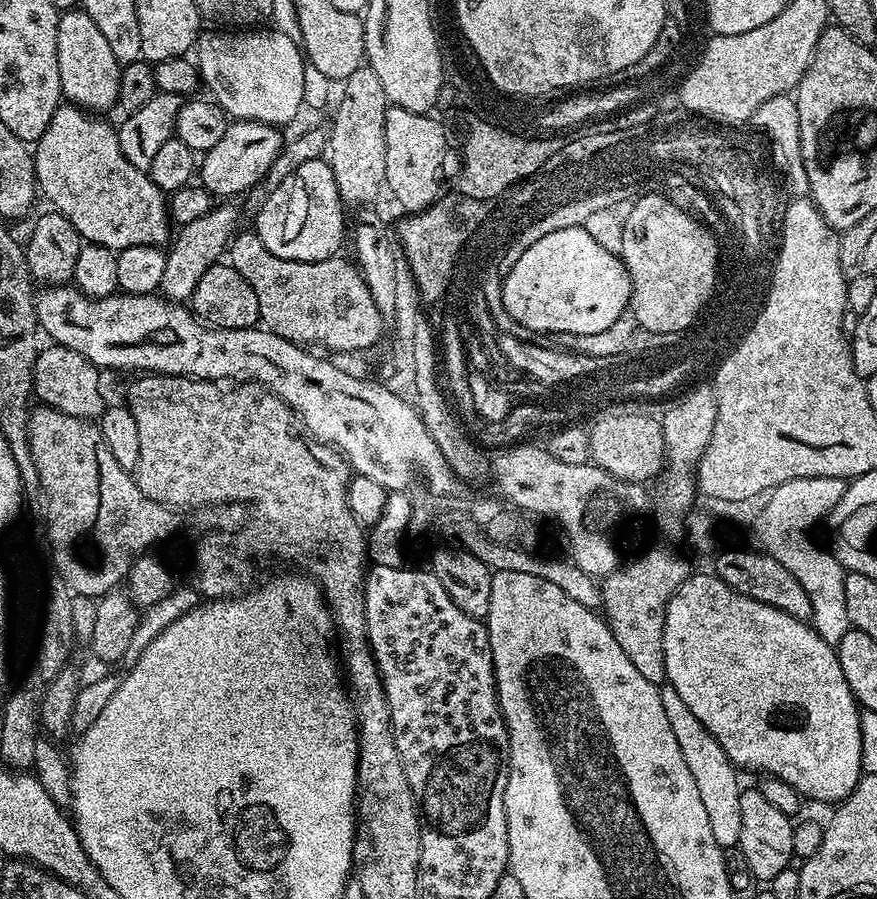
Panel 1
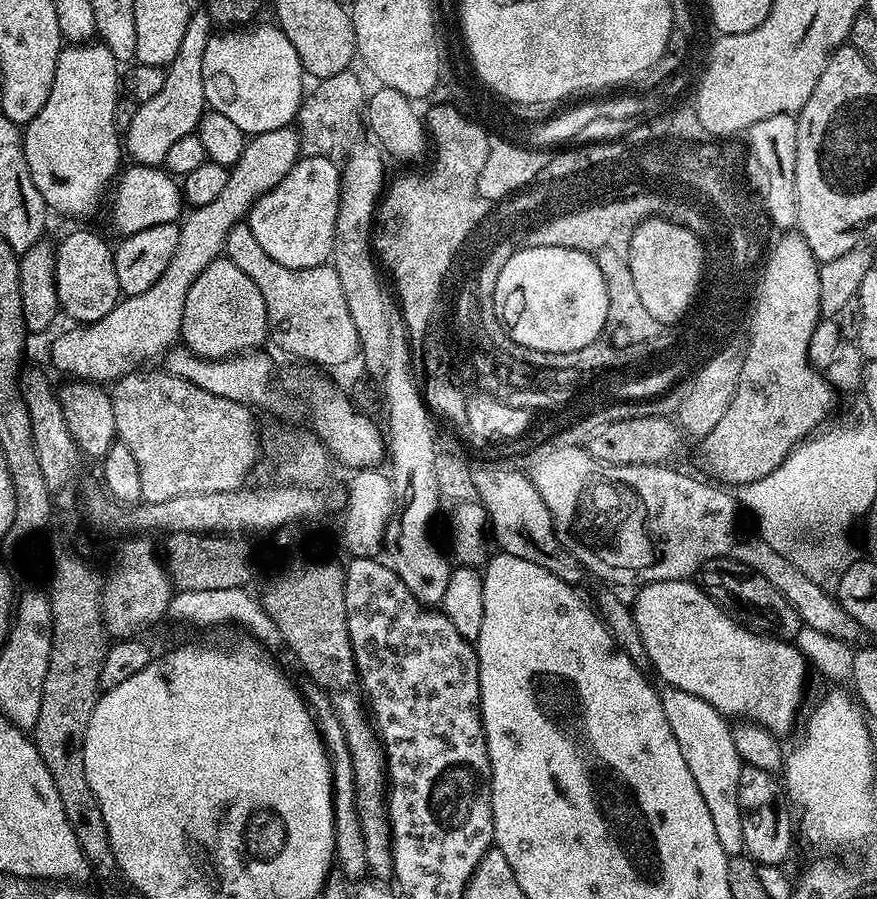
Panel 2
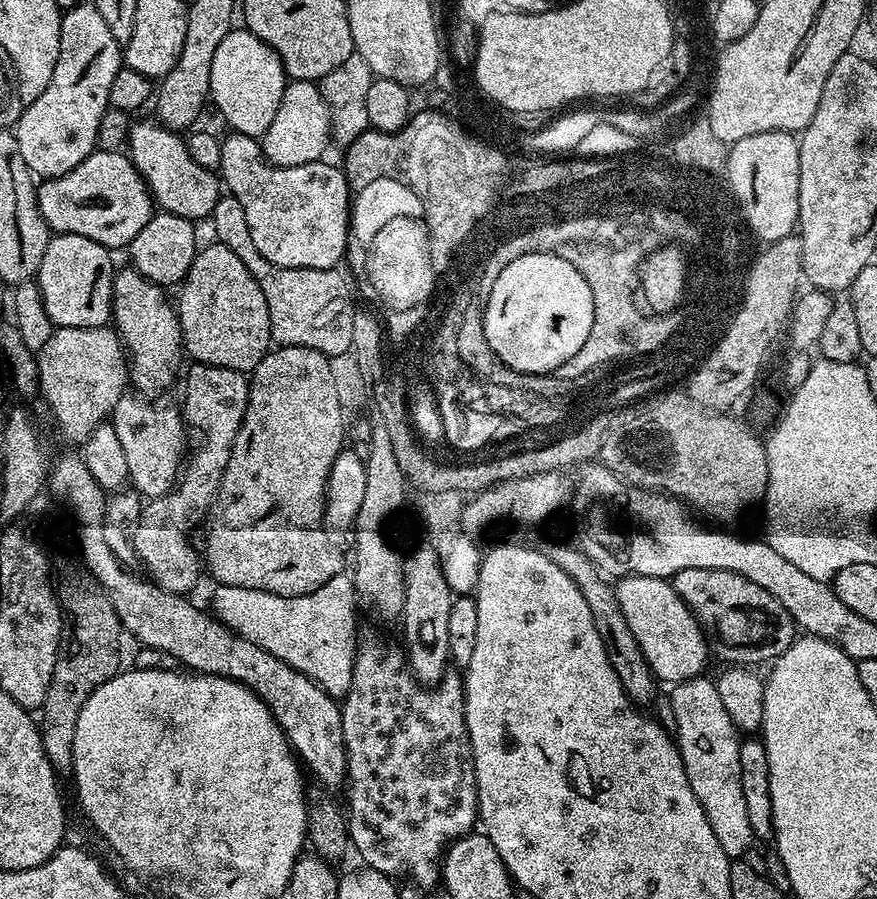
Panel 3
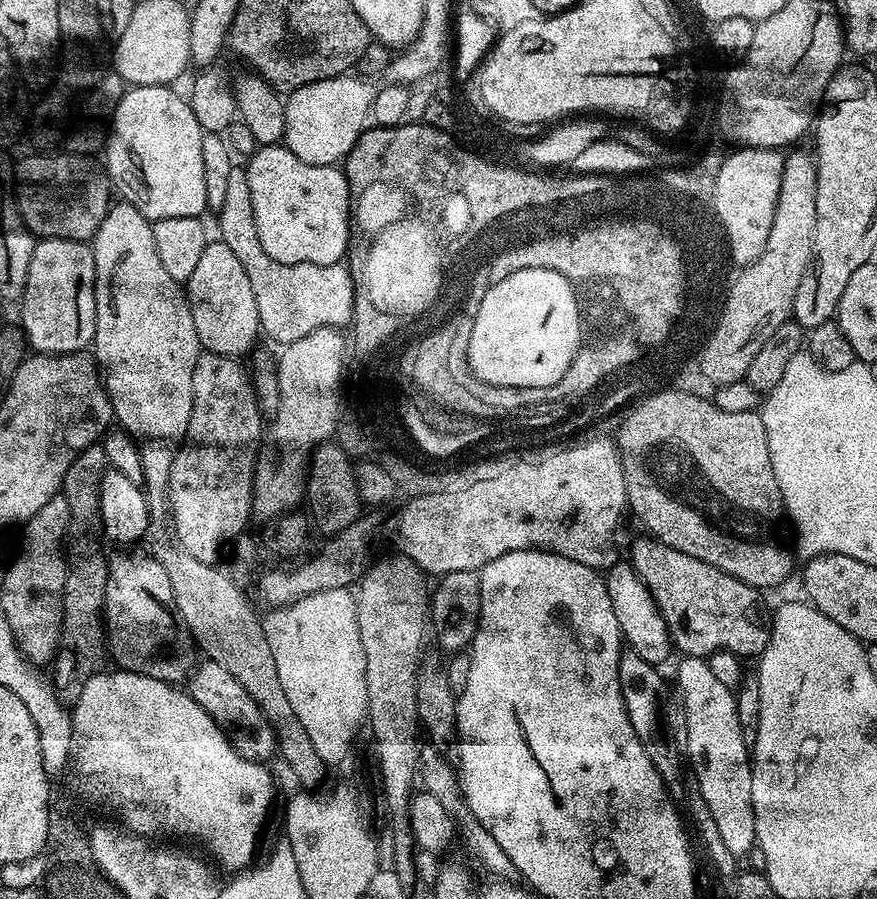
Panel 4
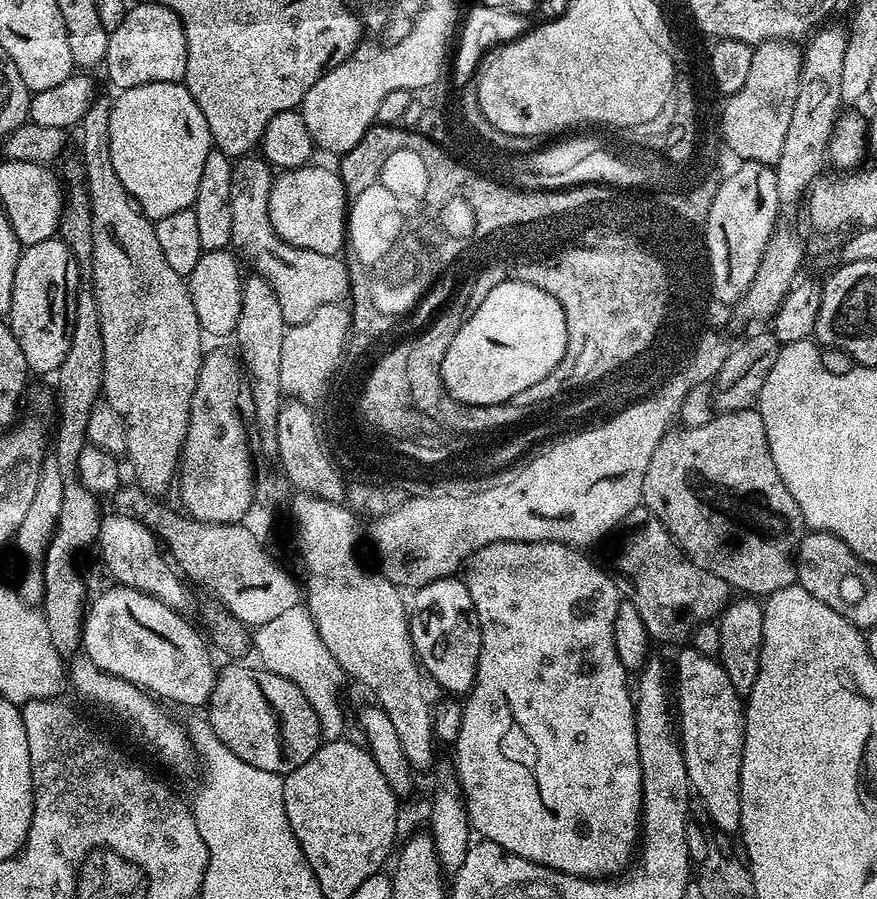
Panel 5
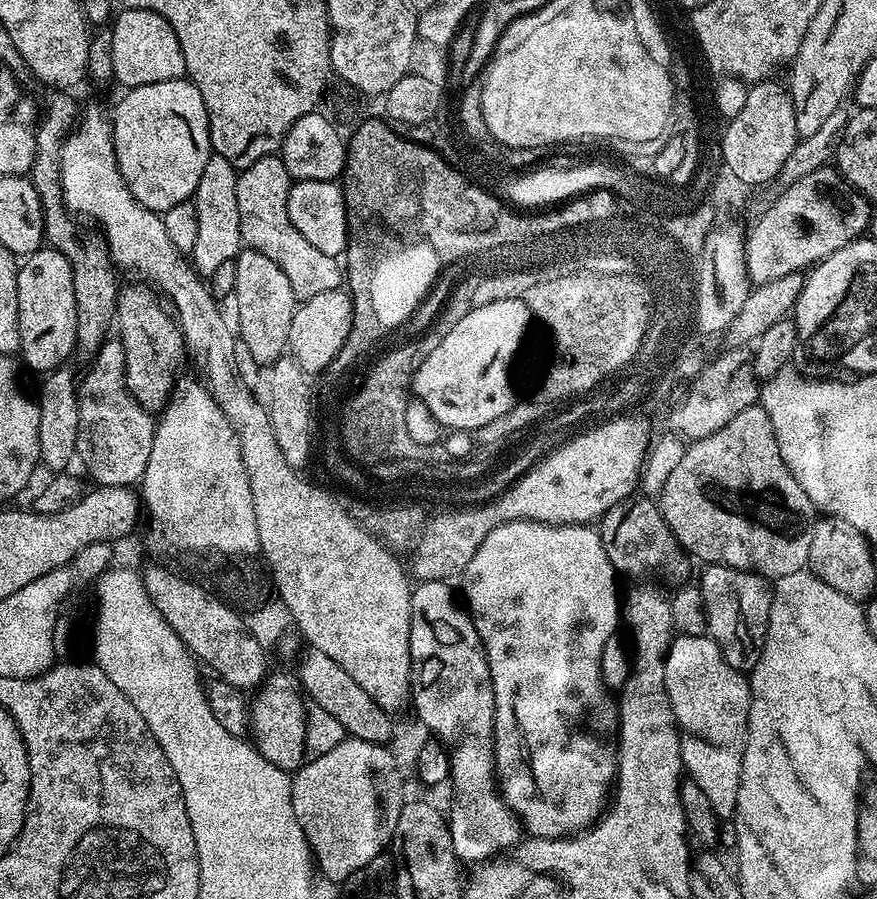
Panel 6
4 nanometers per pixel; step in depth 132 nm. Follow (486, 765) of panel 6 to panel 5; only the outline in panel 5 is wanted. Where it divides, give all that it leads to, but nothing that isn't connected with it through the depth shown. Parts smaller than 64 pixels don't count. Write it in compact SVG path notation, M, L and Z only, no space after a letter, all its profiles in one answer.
M443 576L415 589L414 596L416 601L410 604L408 629L421 669L429 681L432 679L438 687L448 691L445 693L471 692L480 657L480 623L467 583L456 576Z

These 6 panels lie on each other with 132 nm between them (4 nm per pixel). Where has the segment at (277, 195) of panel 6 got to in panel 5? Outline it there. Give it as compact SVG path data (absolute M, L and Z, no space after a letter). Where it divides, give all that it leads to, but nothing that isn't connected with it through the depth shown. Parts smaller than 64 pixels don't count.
M260 154L239 157L232 165L230 182L231 251L252 267L257 276L263 276L278 298L282 318L288 326L306 322L314 310L339 304L349 295L348 270L339 255L327 256L314 250L302 250L278 238L270 226L270 190L274 168Z

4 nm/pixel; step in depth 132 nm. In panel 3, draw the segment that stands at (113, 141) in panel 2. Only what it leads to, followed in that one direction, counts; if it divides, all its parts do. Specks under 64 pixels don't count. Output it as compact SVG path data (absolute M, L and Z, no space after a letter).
M78 2L67 9L60 17L60 53L58 62L54 62L54 75L50 78L50 86L34 98L21 111L19 120L14 125L18 138L18 150L22 150L22 158L26 158L26 166L36 178L61 176L74 166L82 163L92 152L97 151L96 139L98 126L102 122L102 114L110 106L110 85L114 82L114 74L122 67L122 46L114 42L114 34L103 20L102 14L94 10L91 2Z

